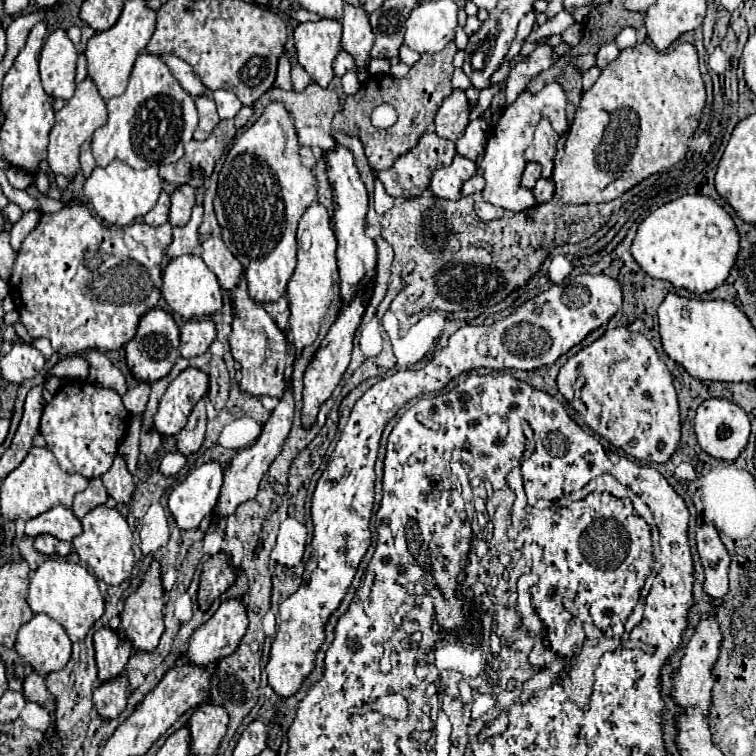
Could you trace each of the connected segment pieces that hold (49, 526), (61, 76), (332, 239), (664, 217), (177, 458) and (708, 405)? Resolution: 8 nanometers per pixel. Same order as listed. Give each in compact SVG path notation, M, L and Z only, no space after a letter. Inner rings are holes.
M54 506L52 510L28 520L24 532L32 538L38 534L52 534L58 540L72 540L82 534L82 524L70 508Z
M64 30L52 32L40 56L42 86L52 98L70 100L76 88L76 48Z
M314 200L310 208L302 214L298 224L298 266L288 282L286 296L290 302L290 324L292 330L288 334L288 340L292 344L294 354L298 354L304 346L312 344L320 330L320 320L326 314L330 302L332 302L332 284L334 284L334 272L336 268L336 236L332 230L332 218L328 216L326 208Z
M682 196L652 212L638 226L632 242L632 256L640 268L676 288L702 294L722 286L736 262L740 234L732 216L708 196Z
M172 452L172 454L166 454L166 456L162 458L162 462L160 462L160 472L162 472L164 476L174 476L174 474L178 474L178 472L184 468L184 464L186 464L186 456L180 454L180 452Z
M710 398L710 400L702 402L698 406L698 410L696 410L694 432L698 436L698 444L702 446L702 450L706 450L714 458L732 462L732 460L736 460L740 456L740 452L748 444L748 438L750 438L750 420L748 420L746 412L738 404L734 404L730 400Z

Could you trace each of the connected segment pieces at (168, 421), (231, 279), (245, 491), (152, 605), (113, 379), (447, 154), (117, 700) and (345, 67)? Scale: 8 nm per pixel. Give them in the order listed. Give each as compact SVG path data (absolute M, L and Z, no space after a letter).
M198 368L182 370L176 380L166 388L158 412L154 416L154 428L162 436L176 436L196 404L208 392L208 376Z
M210 236L202 244L200 258L216 274L216 278L218 278L222 288L232 290L236 286L236 282L240 282L242 264L232 256L232 252L226 248L226 244L222 242L220 236Z
M288 388L286 394L284 394L284 398L280 400L280 404L276 406L276 410L266 420L264 430L262 430L260 438L256 440L256 444L240 450L232 458L230 466L224 470L224 484L222 484L222 490L220 490L218 504L214 508L214 514L218 518L230 516L242 502L252 500L258 494L258 484L260 484L264 472L270 468L270 464L274 462L274 458L282 452L282 444L284 444L284 440L286 440L286 436L290 432L290 426L292 426L292 414L294 414L294 402L292 402L292 390Z
M152 562L142 584L138 586L138 590L126 598L124 610L120 614L120 626L136 650L140 650L140 652L156 650L160 636L164 632L164 612L162 610L164 610L164 590L160 584L160 564Z
M90 350L86 354L86 360L90 364L88 372L88 382L98 386L98 388L112 388L120 396L126 392L126 380L122 372L110 362L108 356L104 356L100 350Z
M428 132L420 138L420 142L416 144L416 148L412 148L408 154L400 156L396 160L396 164L390 168L390 170L382 170L378 172L378 180L384 184L386 192L392 196L392 198L414 198L414 196L420 196L424 190L430 188L430 180L432 180L432 174L440 168L444 168L446 164L450 164L450 160L454 158L456 154L456 148L452 142L436 136L434 132Z
M126 676L112 678L94 690L94 708L102 720L118 718L126 708L128 698L128 680Z
M342 50L342 52L336 56L334 72L336 72L336 76L342 77L348 70L354 70L354 60L352 60L352 56L350 56L348 52Z

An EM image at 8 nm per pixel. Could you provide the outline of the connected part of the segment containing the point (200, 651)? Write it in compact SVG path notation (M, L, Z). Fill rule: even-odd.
M224 600L216 614L194 630L190 636L188 662L196 666L210 666L222 656L236 652L242 636L246 634L248 618L246 608L238 600Z

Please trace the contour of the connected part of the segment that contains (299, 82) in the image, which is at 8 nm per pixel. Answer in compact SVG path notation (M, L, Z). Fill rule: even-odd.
M296 62L292 66L292 88L294 90L304 90L310 84L310 76L306 74L306 70Z

